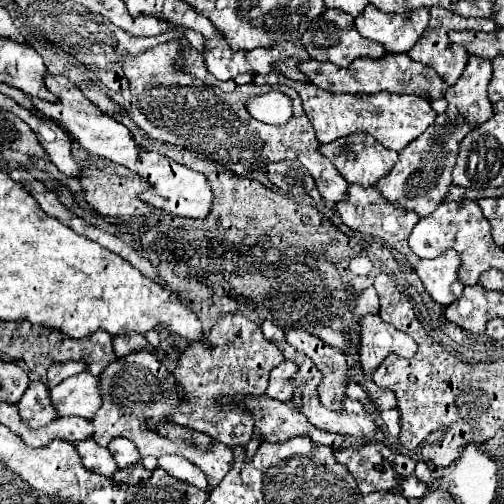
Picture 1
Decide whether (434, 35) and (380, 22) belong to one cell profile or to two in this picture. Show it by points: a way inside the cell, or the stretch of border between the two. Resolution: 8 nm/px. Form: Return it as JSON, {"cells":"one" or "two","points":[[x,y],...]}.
{"cells":"two","points":[[407,53],[410,49],[412,49],[412,47],[416,46],[416,43],[421,39],[424,31],[428,28],[431,17],[429,8]]}

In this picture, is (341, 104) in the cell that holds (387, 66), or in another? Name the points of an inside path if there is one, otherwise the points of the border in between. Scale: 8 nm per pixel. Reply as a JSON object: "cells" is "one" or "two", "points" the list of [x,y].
{"cells":"two","points":[[307,82],[318,89],[329,91],[333,94],[376,94],[388,92],[391,94],[417,95],[430,102]]}

